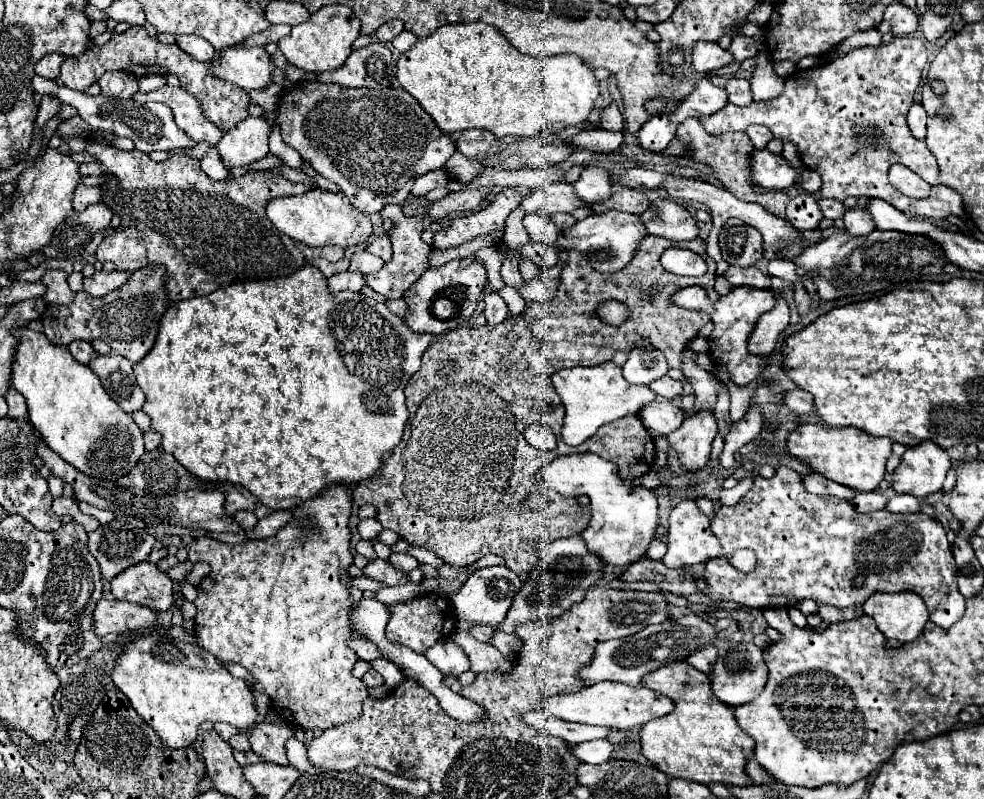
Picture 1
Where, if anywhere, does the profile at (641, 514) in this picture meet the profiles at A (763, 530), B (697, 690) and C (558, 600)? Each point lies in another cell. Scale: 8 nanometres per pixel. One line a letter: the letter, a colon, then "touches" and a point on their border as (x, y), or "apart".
A: apart
B: apart
C: touches (591, 552)

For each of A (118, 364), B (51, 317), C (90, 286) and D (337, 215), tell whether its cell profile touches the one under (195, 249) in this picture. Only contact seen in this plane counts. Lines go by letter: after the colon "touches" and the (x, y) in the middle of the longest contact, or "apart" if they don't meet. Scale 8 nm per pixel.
A: apart
B: touches (164, 276)
C: touches (125, 269)
D: touches (288, 235)

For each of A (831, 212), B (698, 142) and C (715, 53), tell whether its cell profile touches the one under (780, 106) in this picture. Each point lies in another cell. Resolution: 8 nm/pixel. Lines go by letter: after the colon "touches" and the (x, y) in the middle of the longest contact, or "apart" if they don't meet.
A: touches (830, 198)
B: touches (713, 134)
C: apart

